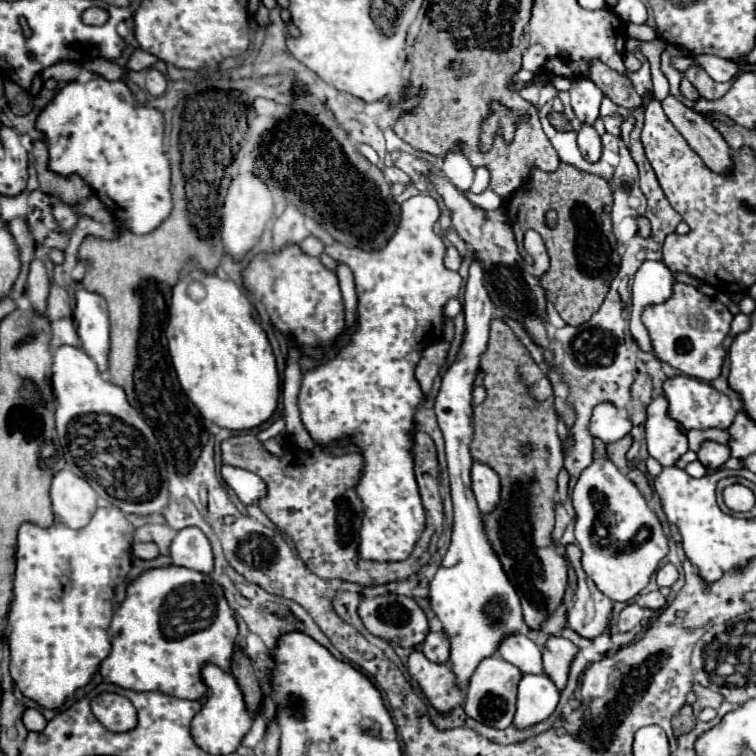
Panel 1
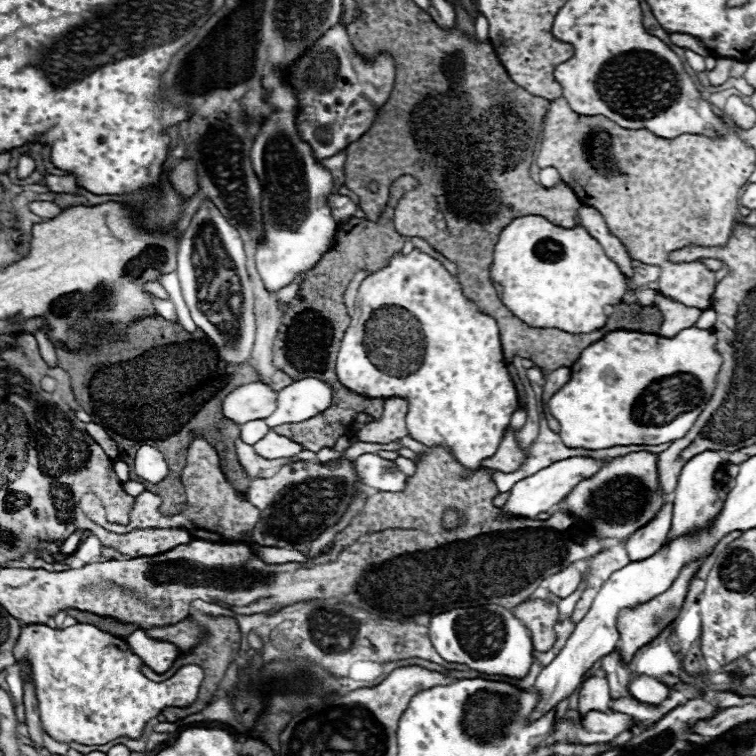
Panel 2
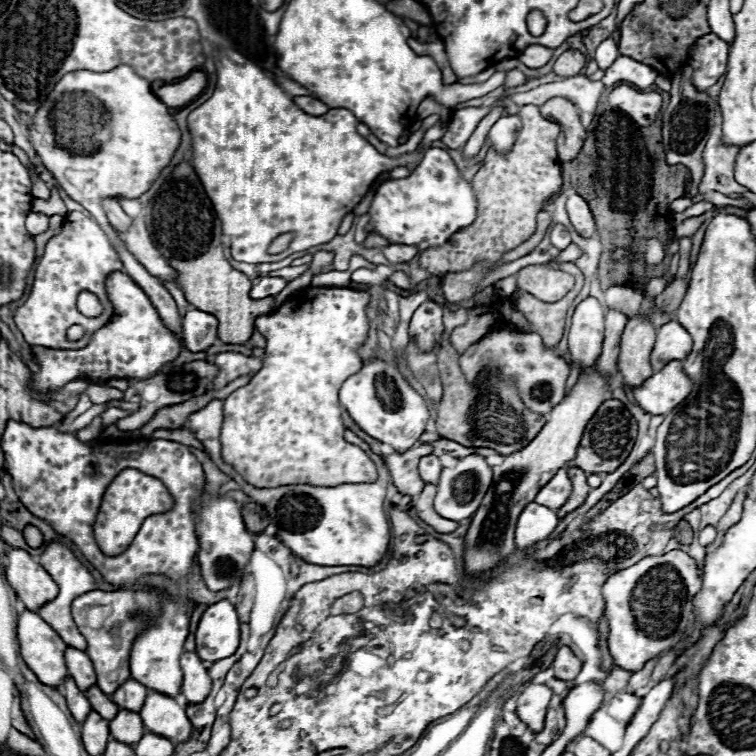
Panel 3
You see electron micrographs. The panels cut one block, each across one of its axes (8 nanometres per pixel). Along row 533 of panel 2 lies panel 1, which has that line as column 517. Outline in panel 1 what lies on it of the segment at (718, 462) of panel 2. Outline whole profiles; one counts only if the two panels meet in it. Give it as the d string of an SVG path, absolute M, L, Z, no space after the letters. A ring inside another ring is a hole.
M490 656L484 658L476 672L470 678L468 684L468 692L466 692L466 714L482 724L488 724L492 728L508 728L514 720L514 712L516 712L516 686L522 678L522 672L516 670L516 666L508 664L504 658L500 656Z

